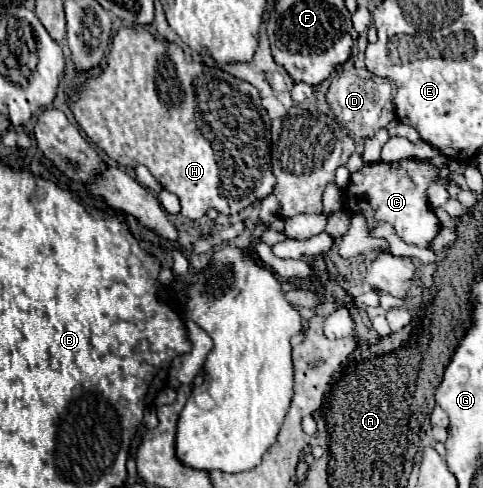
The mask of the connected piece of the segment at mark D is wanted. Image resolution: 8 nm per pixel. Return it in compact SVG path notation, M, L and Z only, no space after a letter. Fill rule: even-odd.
M348 69L342 71L330 85L328 103L334 109L334 115L340 125L344 125L356 137L374 135L378 129L386 127L390 119L394 119L394 105L392 105L392 83L384 77L370 73L368 69Z

